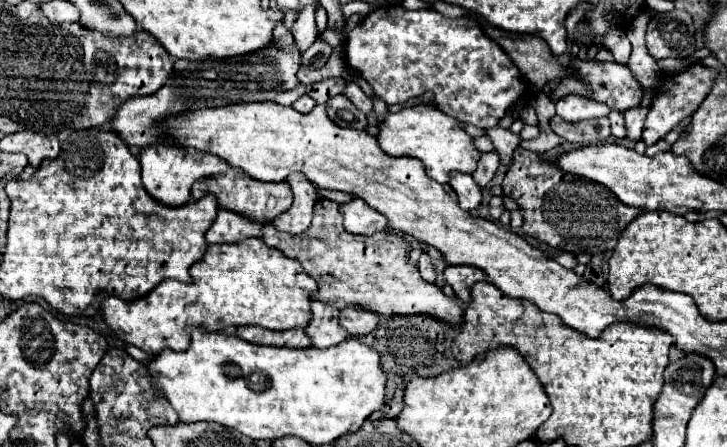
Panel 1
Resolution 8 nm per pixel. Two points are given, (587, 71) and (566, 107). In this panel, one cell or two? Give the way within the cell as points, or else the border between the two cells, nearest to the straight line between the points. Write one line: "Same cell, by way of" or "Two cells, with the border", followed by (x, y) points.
Two cells, with the border (555, 104), (566, 95), (576, 94), (586, 96), (590, 99), (594, 99), (595, 102), (605, 103), (608, 107), (610, 107), (611, 110)

